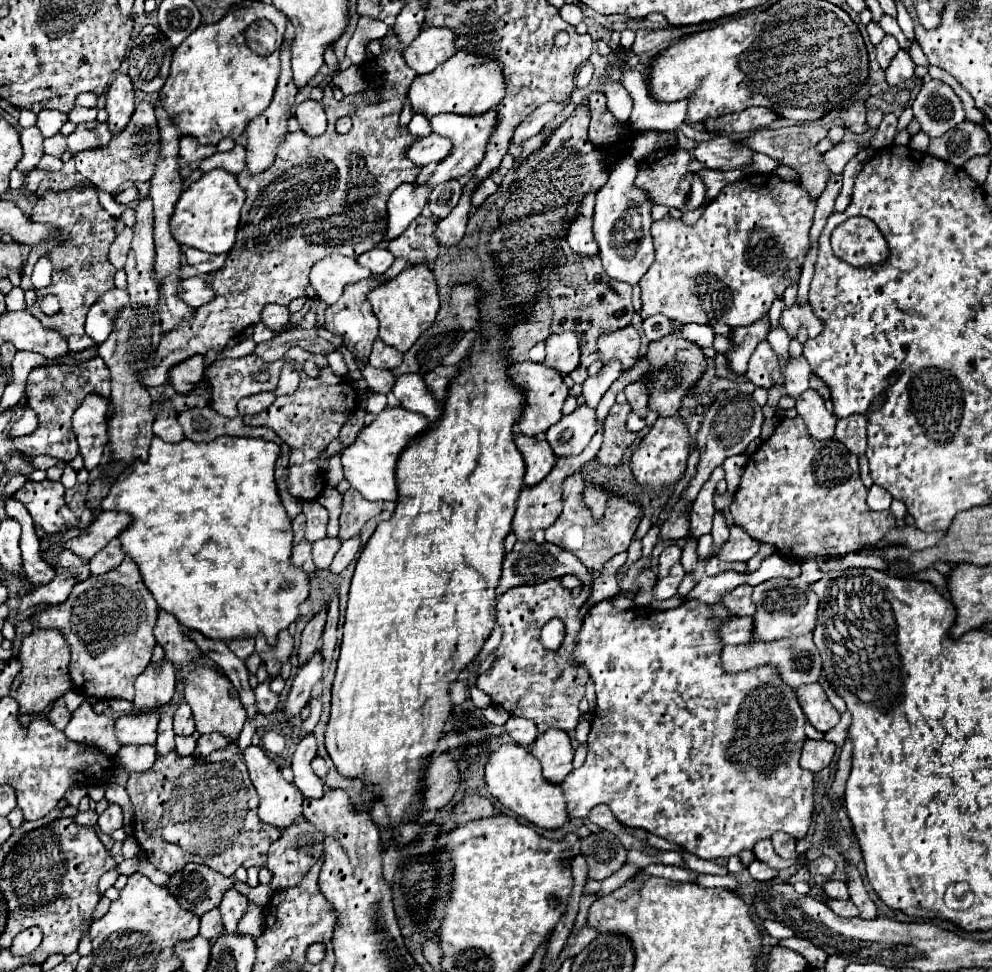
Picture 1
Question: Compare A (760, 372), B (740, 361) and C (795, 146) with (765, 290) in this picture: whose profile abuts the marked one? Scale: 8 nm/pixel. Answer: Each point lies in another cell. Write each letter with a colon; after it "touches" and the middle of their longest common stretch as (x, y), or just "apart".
A: apart
B: touches (749, 324)
C: touches (807, 189)

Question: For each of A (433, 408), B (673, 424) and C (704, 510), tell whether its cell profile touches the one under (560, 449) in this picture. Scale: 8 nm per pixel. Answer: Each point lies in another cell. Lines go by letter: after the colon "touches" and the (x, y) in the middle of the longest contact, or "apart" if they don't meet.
A: apart
B: apart
C: apart

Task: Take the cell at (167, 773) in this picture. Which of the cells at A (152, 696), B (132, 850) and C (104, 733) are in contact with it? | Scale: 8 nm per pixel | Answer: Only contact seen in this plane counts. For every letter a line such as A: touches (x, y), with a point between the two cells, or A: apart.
A: apart
B: touches (137, 842)
C: apart

